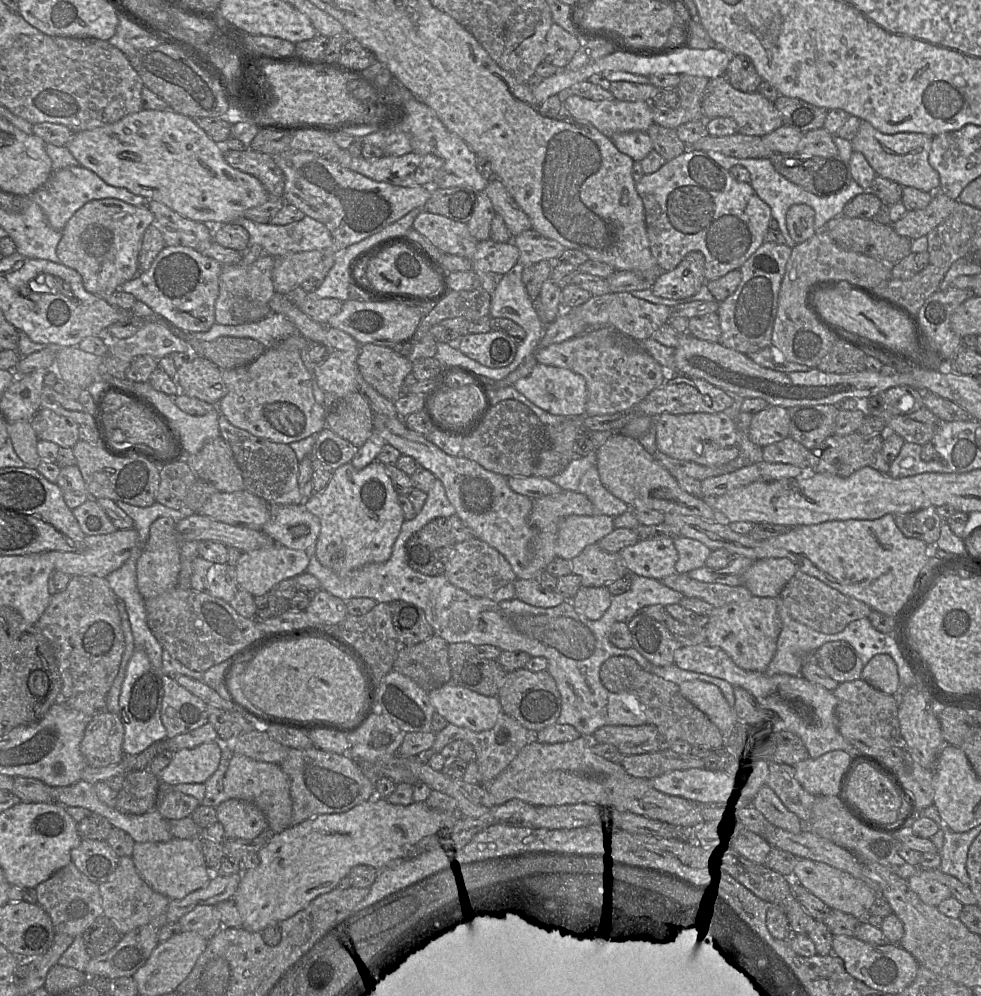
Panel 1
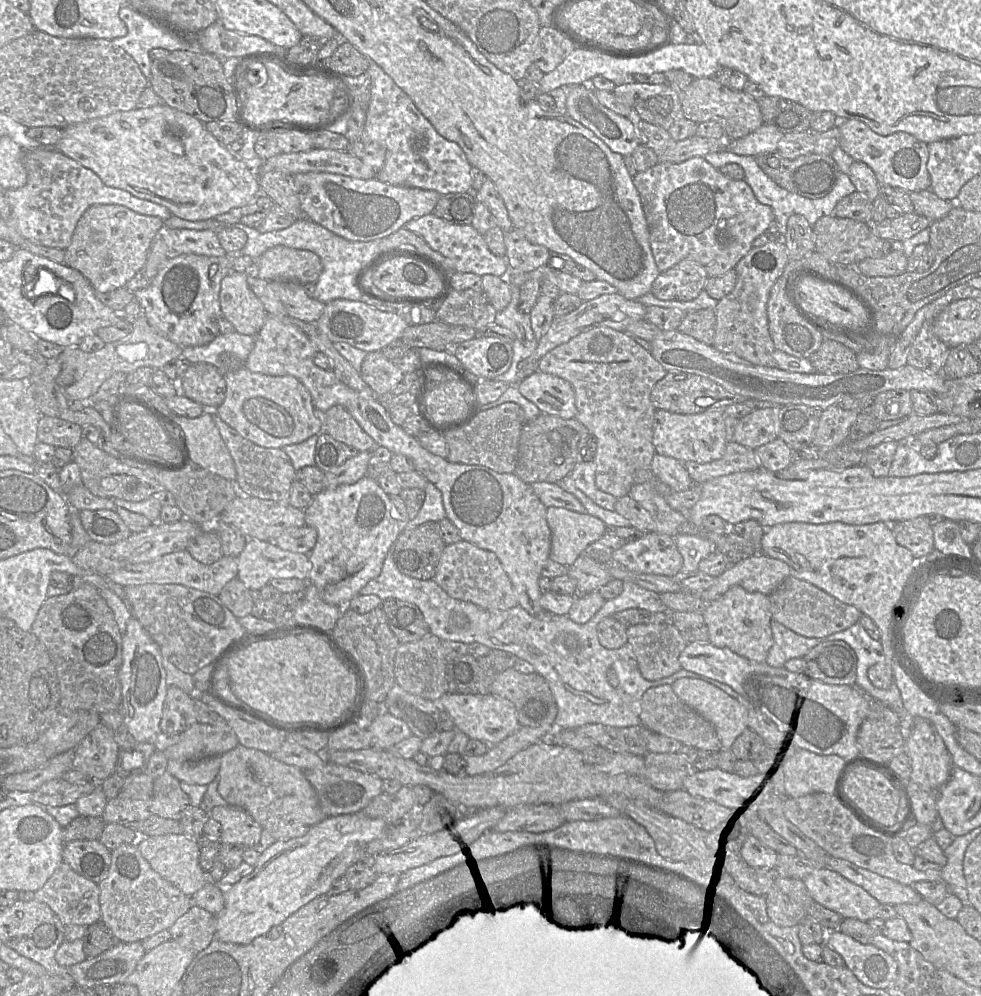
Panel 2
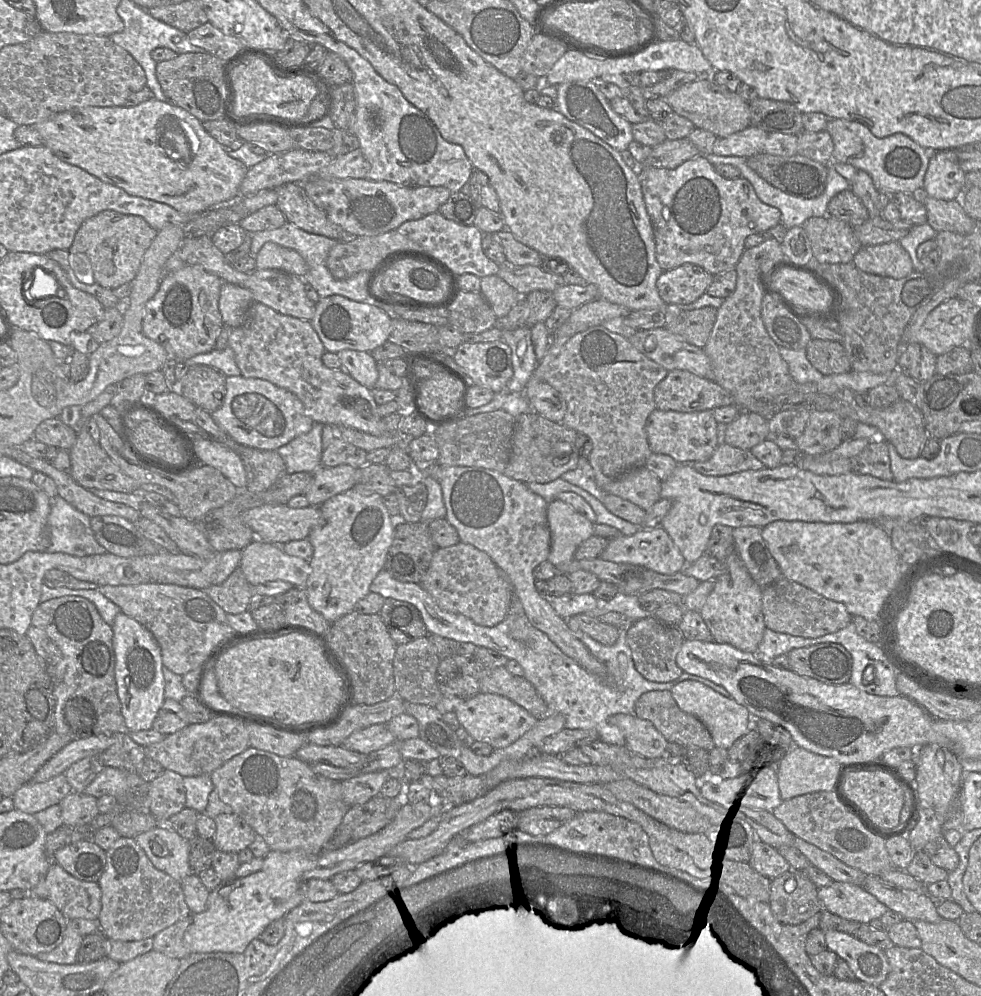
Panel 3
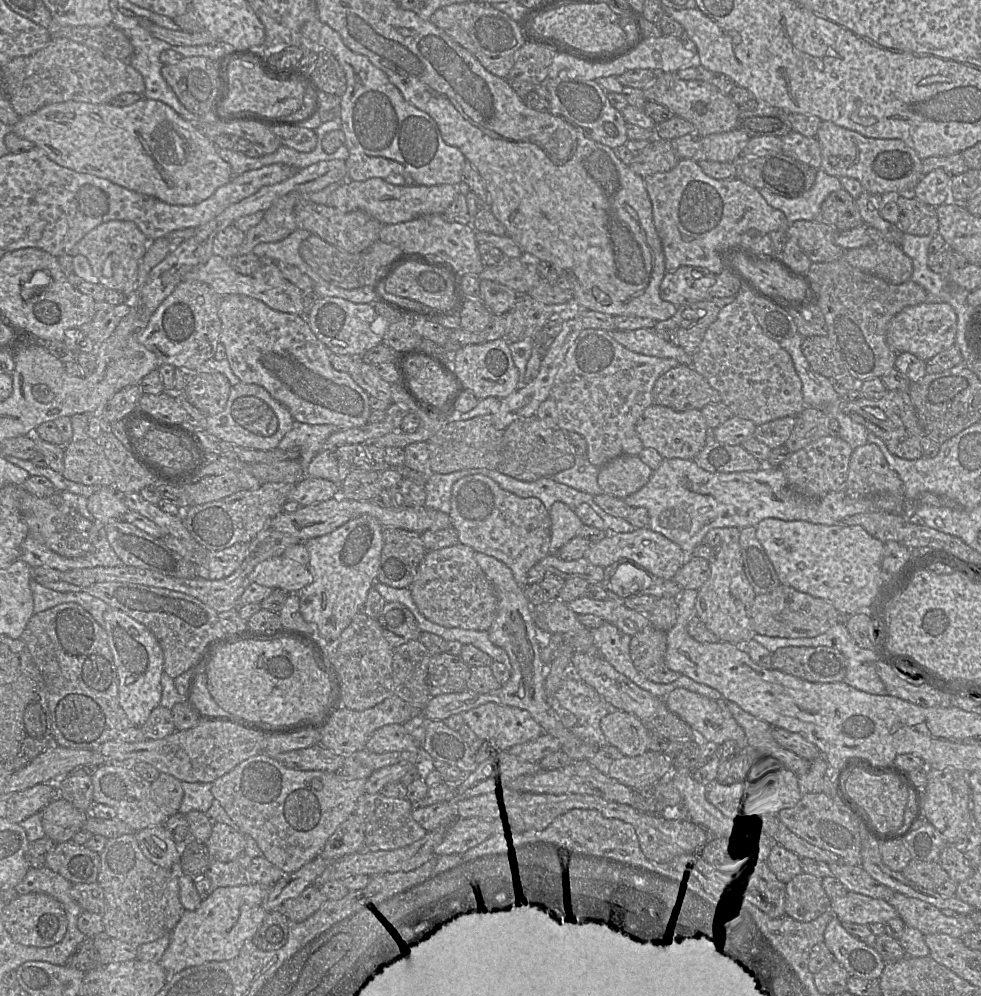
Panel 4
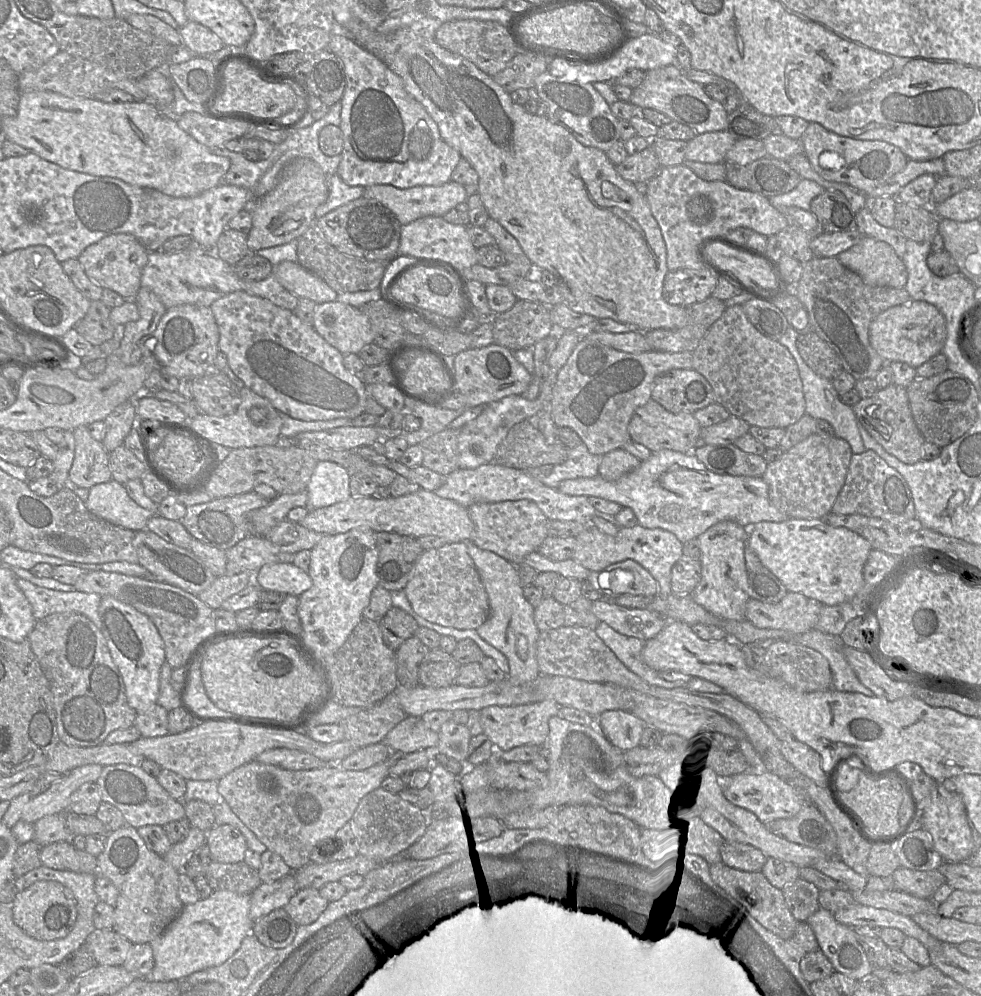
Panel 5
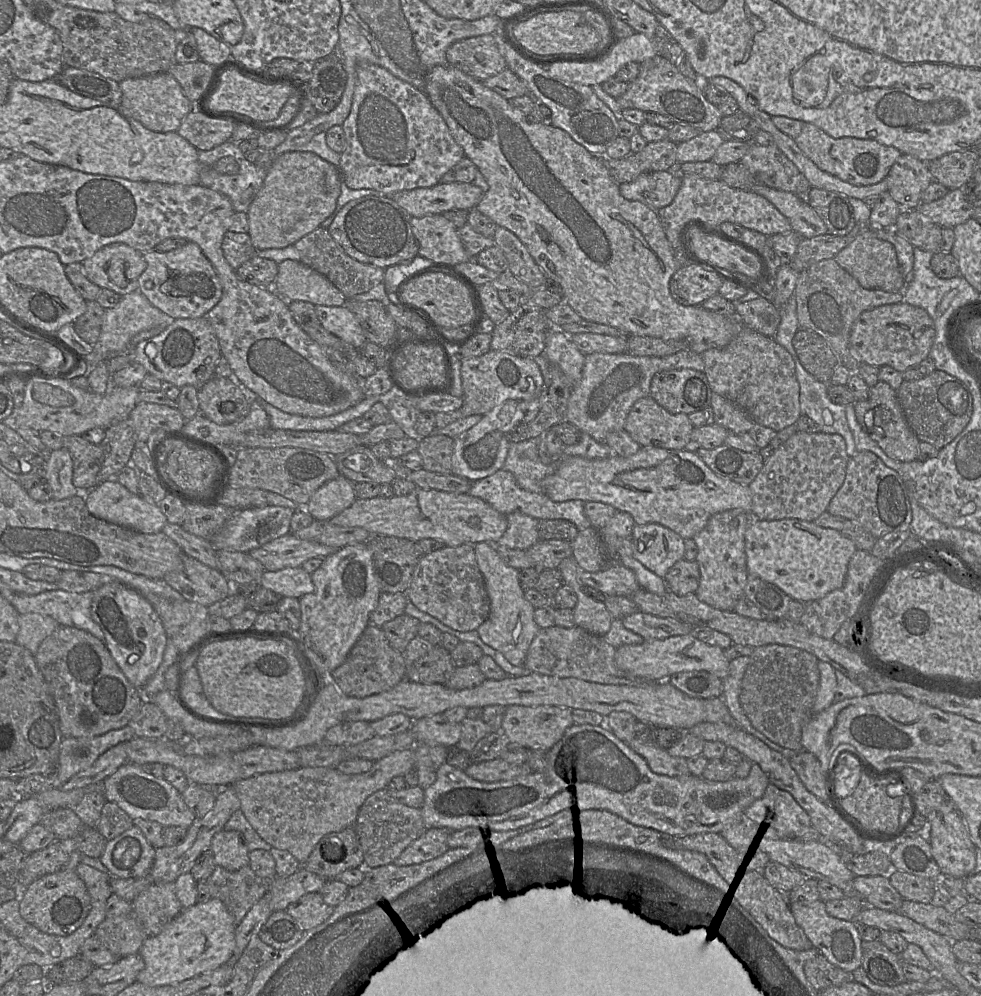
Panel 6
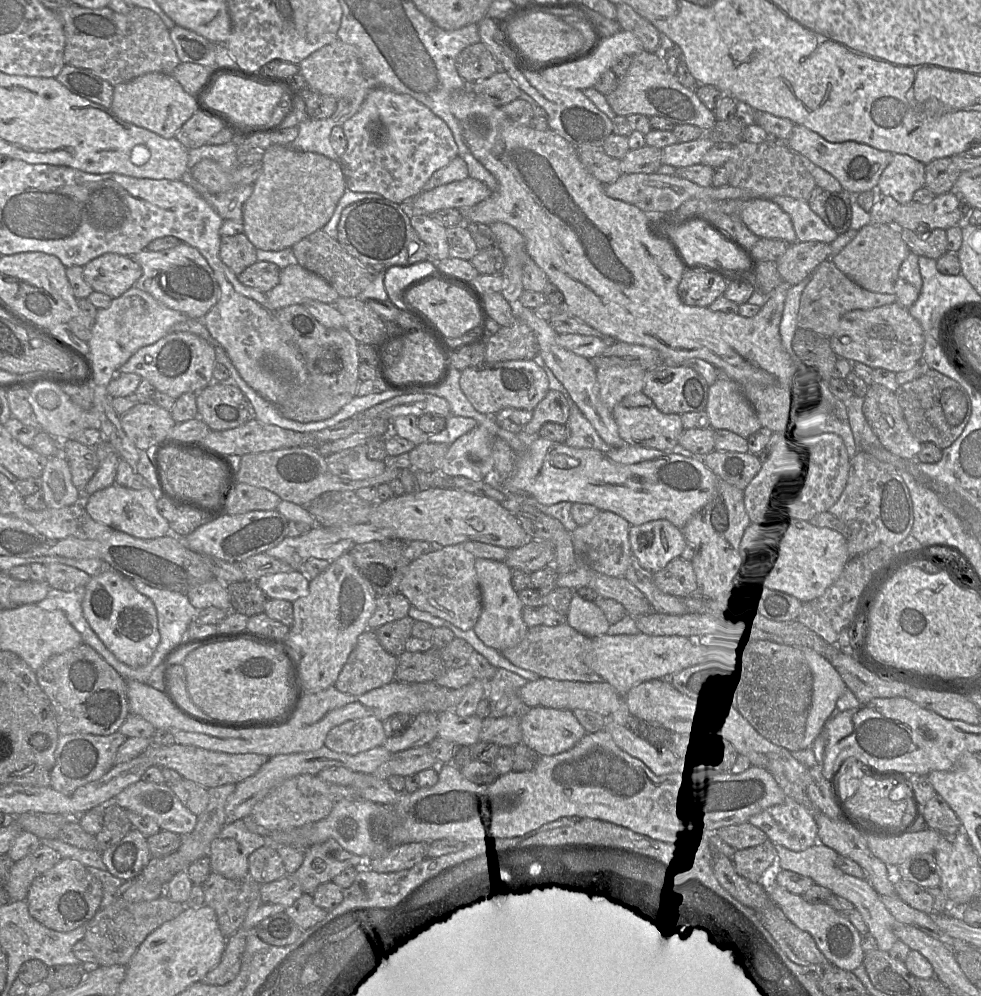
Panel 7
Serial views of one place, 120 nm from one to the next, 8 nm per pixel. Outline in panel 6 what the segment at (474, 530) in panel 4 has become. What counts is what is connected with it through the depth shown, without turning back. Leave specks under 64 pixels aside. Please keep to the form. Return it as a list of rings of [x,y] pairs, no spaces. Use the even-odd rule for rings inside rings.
[[[518,511],[506,515],[506,518],[507,529],[496,545],[526,551],[540,541],[537,531],[539,520]]]

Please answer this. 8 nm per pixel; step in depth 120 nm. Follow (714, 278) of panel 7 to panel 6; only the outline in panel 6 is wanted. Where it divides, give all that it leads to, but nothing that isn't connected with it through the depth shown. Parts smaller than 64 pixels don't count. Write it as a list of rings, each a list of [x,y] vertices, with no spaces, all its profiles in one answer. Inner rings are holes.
[[[697,265],[678,268],[669,281],[672,297],[684,306],[700,306],[716,295],[723,280],[713,272]]]

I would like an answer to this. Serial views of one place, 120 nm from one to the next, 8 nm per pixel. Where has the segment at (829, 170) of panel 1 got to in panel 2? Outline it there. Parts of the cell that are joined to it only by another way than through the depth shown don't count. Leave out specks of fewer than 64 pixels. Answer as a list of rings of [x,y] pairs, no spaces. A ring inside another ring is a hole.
[[[777,151],[754,156],[758,166],[780,187],[801,196],[817,199],[827,195],[841,172],[831,155],[805,154],[795,159],[781,156]]]

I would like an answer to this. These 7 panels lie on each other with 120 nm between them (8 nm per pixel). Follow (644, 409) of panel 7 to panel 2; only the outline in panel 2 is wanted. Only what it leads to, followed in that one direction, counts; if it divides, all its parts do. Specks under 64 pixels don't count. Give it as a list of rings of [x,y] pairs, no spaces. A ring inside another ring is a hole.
[[[656,410],[652,444],[657,454],[680,462],[709,463],[718,460],[723,456],[727,445],[724,414],[722,410],[688,415]]]

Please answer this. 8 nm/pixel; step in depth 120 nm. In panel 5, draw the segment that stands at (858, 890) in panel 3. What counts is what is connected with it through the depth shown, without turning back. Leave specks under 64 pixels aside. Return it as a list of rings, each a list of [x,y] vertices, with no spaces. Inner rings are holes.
[[[854,903],[851,906],[838,910],[833,915],[838,922],[851,928],[857,928],[859,926],[897,928],[902,931],[905,936],[917,939],[928,951],[939,949],[942,943],[923,930],[911,917],[886,909]]]

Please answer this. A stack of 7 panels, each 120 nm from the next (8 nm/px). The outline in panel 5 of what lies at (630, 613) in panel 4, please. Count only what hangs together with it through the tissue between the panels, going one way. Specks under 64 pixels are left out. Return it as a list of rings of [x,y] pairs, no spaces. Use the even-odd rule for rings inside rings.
[[[608,599],[593,601],[591,611],[599,622],[606,623],[618,633],[643,641],[659,634],[668,622],[650,608],[627,609]]]

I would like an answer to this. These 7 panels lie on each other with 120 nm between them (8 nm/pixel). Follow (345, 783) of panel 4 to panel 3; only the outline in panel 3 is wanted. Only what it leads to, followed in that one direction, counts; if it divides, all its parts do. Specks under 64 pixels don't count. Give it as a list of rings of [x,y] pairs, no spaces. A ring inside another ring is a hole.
[[[248,747],[210,774],[219,799],[261,836],[272,851],[302,850],[319,855],[342,822],[349,806],[342,798],[342,781],[312,771],[295,757],[280,757]]]

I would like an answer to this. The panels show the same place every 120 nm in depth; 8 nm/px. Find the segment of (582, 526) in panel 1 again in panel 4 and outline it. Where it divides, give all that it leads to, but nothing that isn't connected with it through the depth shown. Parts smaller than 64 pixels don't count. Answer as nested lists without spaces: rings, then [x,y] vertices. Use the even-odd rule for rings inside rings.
[[[555,502],[550,510],[551,521],[550,554],[558,551],[572,538],[577,536],[583,523],[578,516],[564,503]]]

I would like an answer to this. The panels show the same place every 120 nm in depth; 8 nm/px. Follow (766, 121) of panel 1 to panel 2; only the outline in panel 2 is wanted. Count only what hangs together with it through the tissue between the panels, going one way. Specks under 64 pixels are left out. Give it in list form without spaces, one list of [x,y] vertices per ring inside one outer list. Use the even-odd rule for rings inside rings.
[[[716,78],[694,79],[689,87],[679,94],[682,116],[697,124],[716,121],[725,130],[725,138],[737,140],[754,132],[764,124],[758,101],[744,90],[733,91],[722,85]]]

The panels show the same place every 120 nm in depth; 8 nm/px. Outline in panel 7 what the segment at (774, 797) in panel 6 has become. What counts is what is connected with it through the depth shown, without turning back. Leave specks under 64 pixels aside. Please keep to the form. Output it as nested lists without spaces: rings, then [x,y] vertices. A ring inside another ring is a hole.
[[[791,799],[755,814],[748,822],[761,829],[774,845],[781,845],[795,852],[818,843],[813,813]]]

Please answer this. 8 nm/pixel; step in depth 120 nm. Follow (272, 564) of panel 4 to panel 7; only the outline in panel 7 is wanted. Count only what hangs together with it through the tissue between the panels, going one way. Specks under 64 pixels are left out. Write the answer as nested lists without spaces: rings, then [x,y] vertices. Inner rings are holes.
[[[301,570],[264,575],[256,582],[268,599],[283,599],[293,603],[309,593],[310,579]]]

